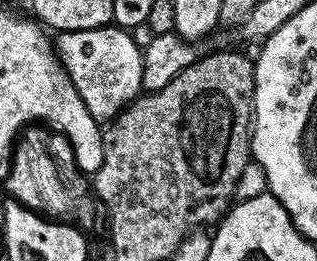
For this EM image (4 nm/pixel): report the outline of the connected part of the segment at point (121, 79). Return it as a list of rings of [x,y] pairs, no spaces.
[[[118,26],[60,32],[53,47],[69,74],[77,94],[85,102],[89,114],[100,122],[110,122],[140,95],[143,87],[143,53],[136,46],[130,31]]]

